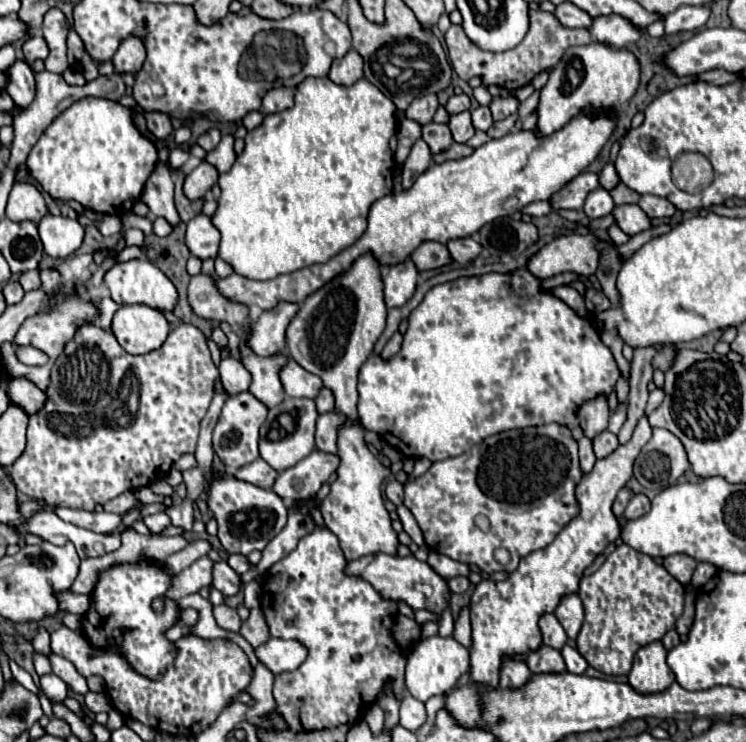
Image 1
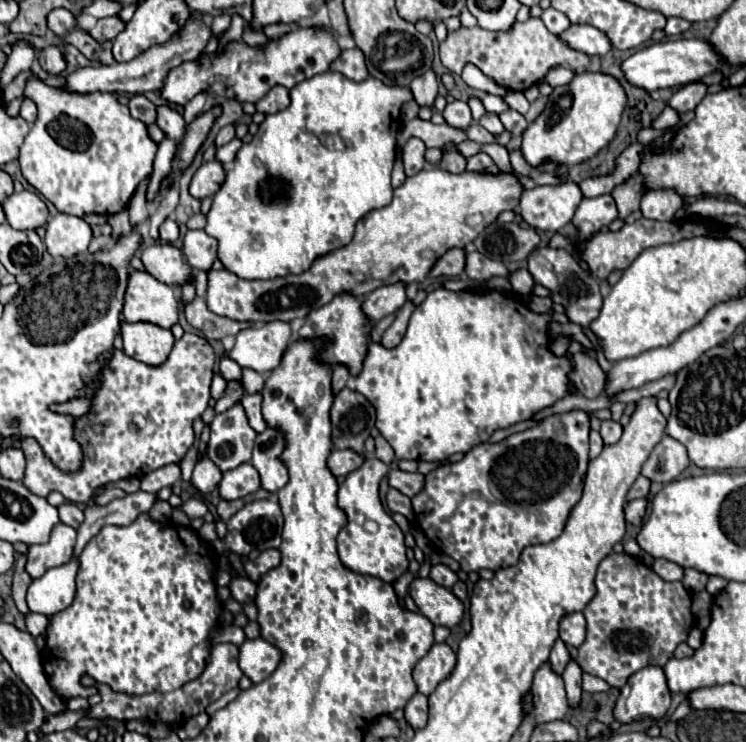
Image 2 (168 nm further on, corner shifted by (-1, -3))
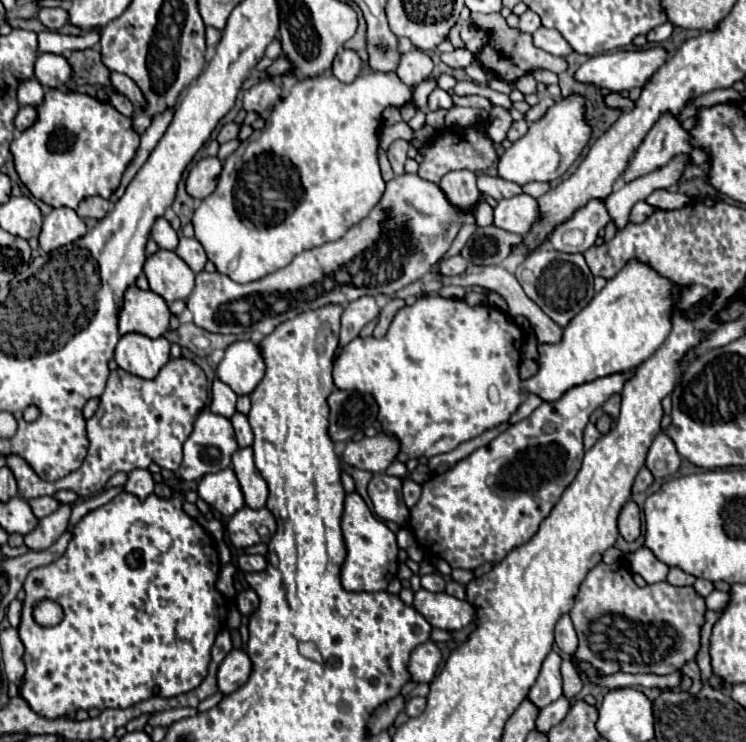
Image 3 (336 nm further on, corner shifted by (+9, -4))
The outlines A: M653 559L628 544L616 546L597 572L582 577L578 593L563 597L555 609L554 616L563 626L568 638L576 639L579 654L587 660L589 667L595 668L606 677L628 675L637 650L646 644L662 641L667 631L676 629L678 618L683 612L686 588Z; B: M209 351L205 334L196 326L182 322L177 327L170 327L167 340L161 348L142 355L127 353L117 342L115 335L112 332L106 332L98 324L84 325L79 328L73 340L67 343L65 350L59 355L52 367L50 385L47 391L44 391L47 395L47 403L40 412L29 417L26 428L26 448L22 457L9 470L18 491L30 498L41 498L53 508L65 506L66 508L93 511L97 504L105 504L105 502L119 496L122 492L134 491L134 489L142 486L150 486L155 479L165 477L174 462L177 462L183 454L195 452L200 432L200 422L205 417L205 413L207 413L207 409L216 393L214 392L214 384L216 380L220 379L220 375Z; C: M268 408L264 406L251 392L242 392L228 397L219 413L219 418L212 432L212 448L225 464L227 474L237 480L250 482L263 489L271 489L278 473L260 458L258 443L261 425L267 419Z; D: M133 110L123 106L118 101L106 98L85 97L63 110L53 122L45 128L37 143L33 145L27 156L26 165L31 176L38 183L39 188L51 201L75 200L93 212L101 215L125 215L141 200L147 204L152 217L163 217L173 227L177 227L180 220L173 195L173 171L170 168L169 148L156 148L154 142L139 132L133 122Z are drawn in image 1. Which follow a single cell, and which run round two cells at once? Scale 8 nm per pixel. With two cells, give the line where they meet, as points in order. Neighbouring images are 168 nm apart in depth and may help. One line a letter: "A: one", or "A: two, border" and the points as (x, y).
A: two, border (578, 593), (577, 595), (583, 609), (583, 620), (576, 638)
B: one
C: two, border (259, 457), (245, 465), (241, 465), (230, 473)
D: two, border (158, 149), (157, 159), (142, 187), (140, 199)

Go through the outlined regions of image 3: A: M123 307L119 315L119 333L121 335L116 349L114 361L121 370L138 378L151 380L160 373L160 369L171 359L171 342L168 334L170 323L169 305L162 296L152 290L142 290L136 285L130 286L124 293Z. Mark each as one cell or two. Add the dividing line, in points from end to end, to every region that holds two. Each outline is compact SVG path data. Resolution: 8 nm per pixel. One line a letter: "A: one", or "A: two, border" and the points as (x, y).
A: two, border (165, 335), (163, 334), (153, 339), (141, 333), (131, 332), (121, 336)

